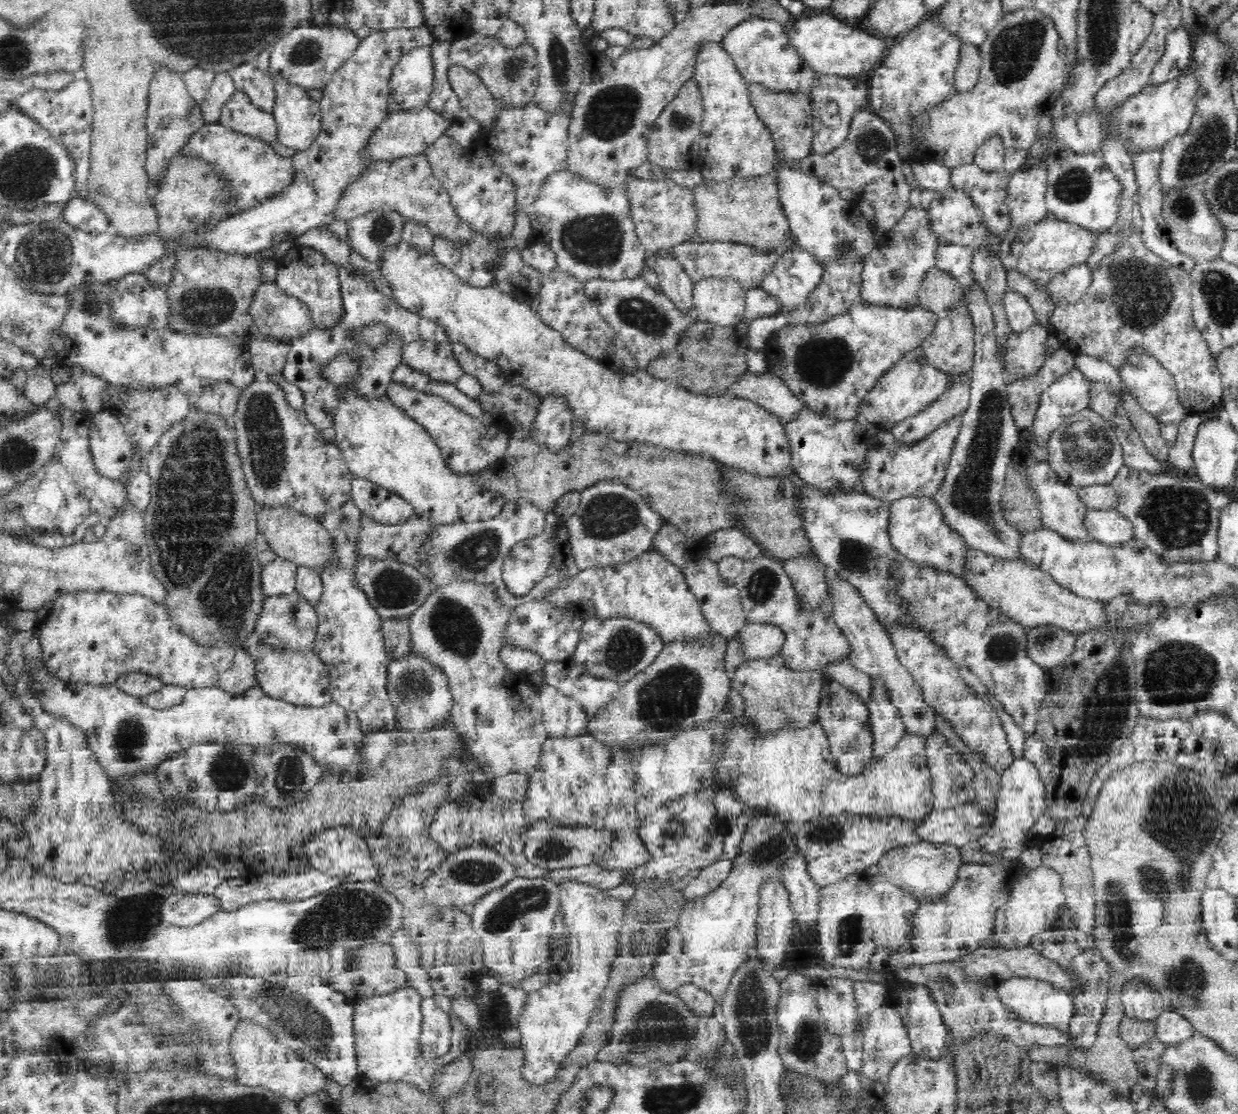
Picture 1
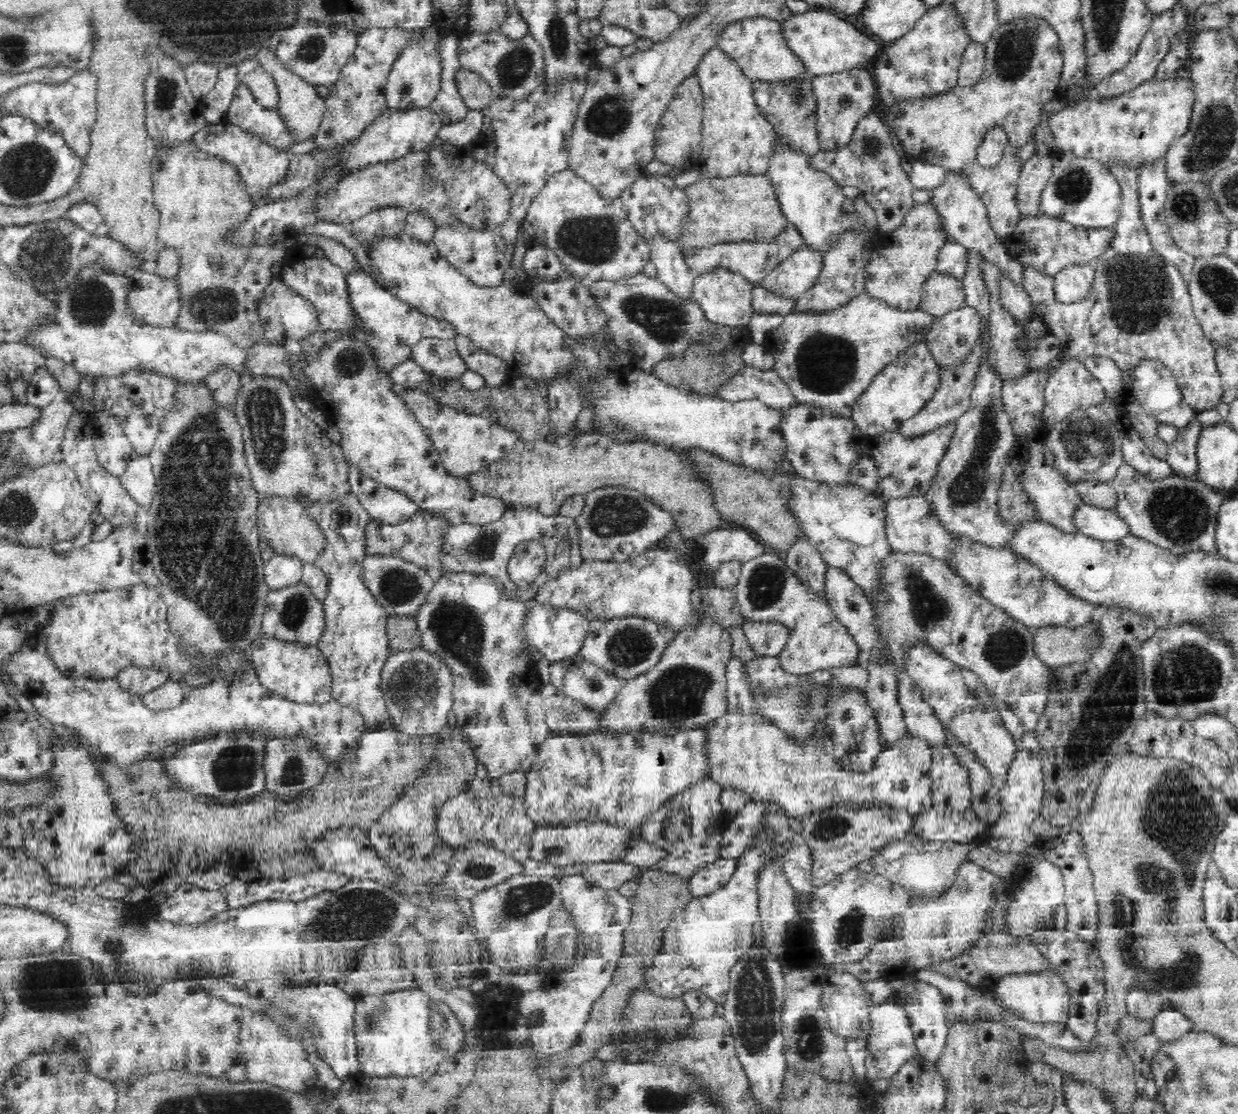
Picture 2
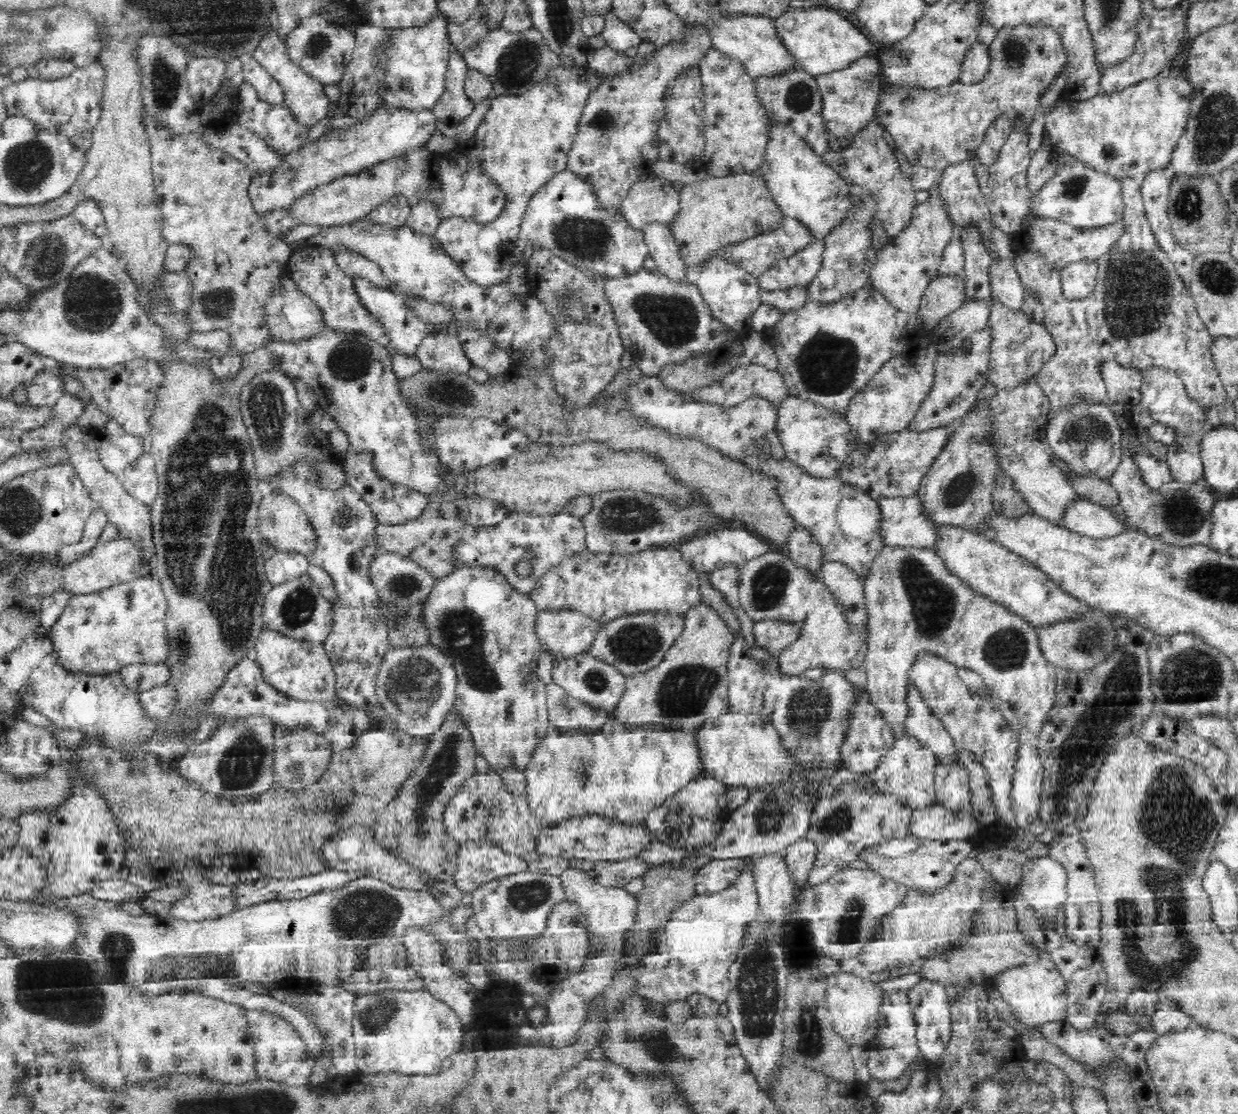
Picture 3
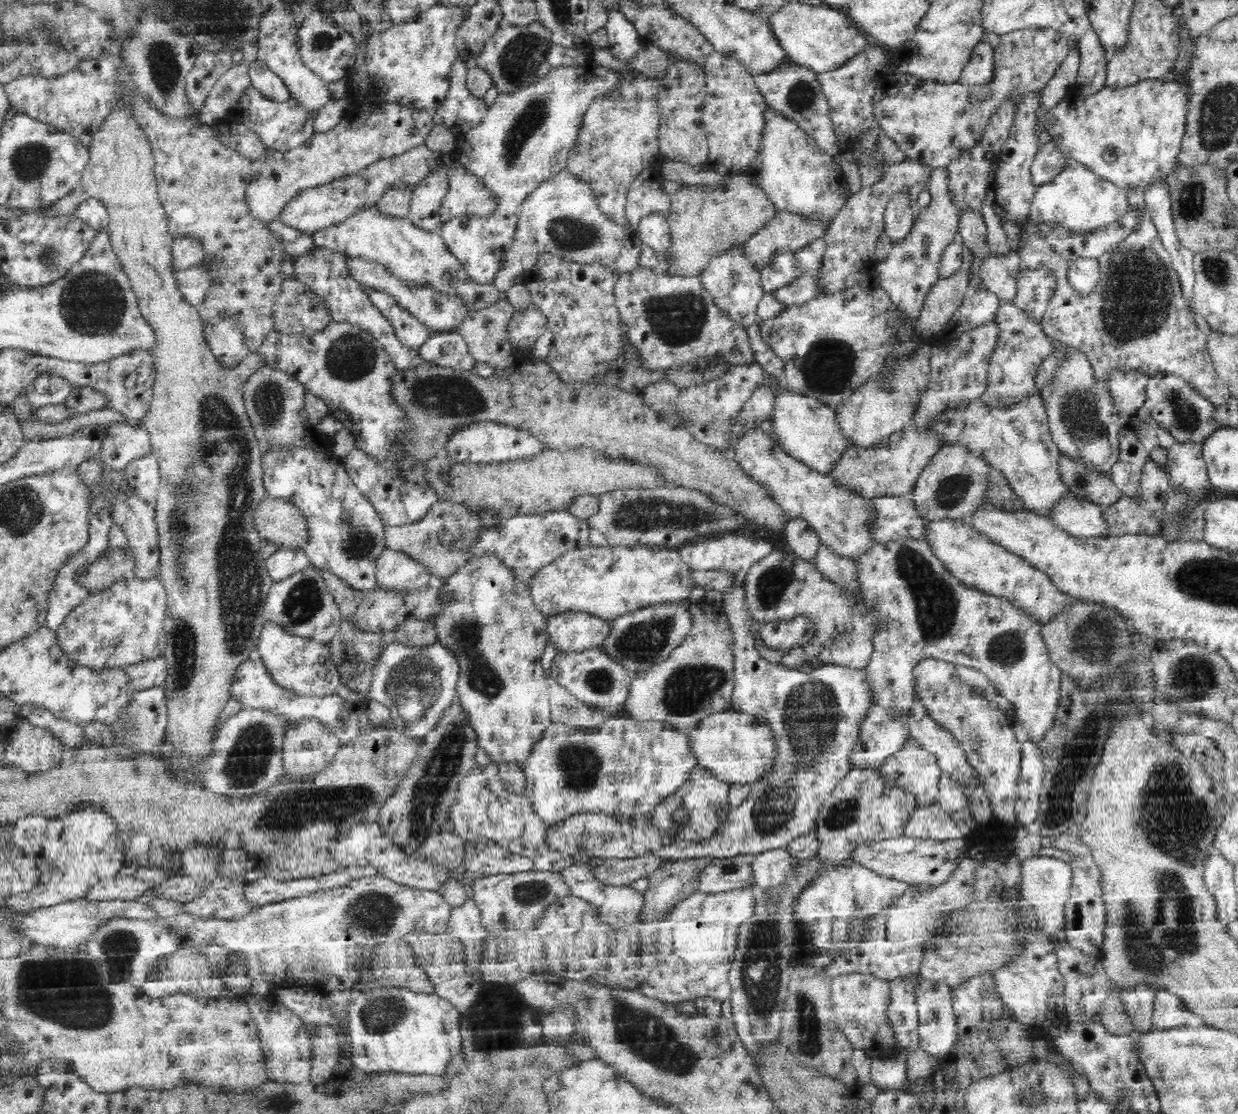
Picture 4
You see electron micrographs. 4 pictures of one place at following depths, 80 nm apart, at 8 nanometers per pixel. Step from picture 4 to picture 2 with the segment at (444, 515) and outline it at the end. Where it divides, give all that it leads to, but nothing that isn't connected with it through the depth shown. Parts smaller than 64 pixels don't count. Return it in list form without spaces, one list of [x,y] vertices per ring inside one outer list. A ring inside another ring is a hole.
[[[420,510],[416,516],[400,524],[382,524],[372,519],[366,530],[366,554],[399,556],[428,570],[435,577],[440,577],[445,568],[445,552],[442,548],[445,546],[446,534],[451,525],[446,516],[428,510]]]

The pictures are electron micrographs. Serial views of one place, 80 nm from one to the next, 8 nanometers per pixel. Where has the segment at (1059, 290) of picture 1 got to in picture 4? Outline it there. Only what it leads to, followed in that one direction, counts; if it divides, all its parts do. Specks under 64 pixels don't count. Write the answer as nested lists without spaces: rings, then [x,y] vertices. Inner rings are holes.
[[[1081,256],[1069,261],[1068,280],[1078,293],[1090,294],[1100,282],[1099,258]]]

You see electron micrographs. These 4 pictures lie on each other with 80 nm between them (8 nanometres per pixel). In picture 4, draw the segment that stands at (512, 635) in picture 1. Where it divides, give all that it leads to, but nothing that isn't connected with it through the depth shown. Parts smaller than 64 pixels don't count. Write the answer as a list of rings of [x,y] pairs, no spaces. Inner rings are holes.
[[[587,612],[548,616],[550,642],[557,651],[585,651],[602,646],[612,632],[612,621]]]

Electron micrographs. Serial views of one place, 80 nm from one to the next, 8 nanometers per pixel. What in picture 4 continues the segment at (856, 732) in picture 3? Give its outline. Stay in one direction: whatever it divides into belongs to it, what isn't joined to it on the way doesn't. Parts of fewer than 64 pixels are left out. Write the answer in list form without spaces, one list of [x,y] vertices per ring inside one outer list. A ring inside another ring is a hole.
[[[875,705],[862,722],[860,740],[854,748],[852,767],[882,766],[889,756],[909,742],[911,710]]]

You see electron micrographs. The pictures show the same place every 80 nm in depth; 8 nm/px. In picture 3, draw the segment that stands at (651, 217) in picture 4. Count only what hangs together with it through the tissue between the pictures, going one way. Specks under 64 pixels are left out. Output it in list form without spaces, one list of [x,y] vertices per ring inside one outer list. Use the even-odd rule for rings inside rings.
[[[654,221],[644,226],[643,239],[649,250],[649,255],[657,265],[657,272],[680,280],[685,278],[685,266],[679,255],[671,228],[666,224]]]

